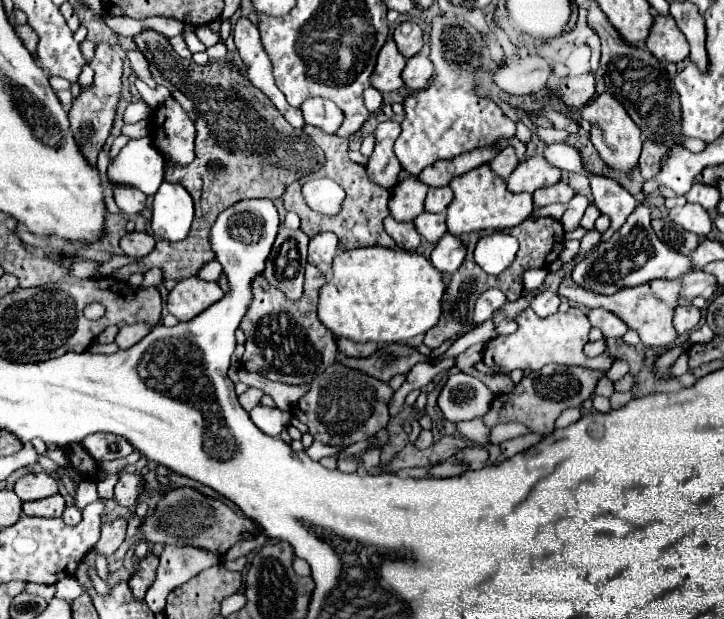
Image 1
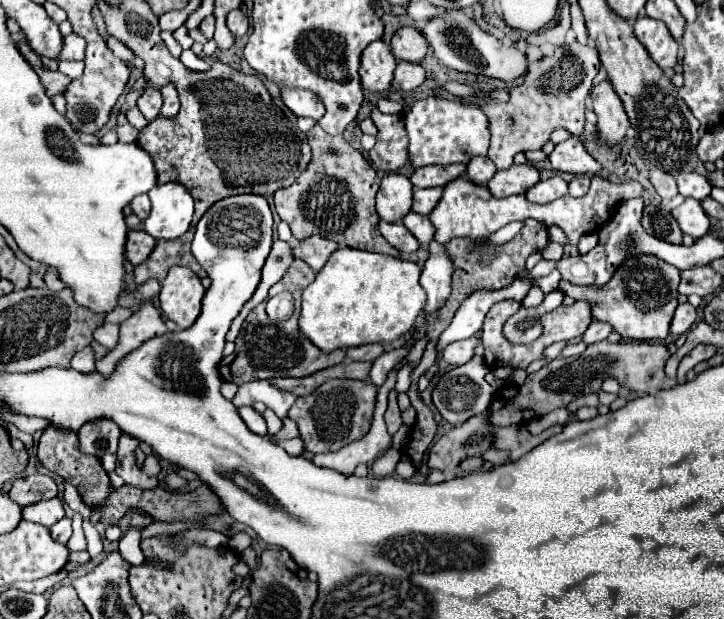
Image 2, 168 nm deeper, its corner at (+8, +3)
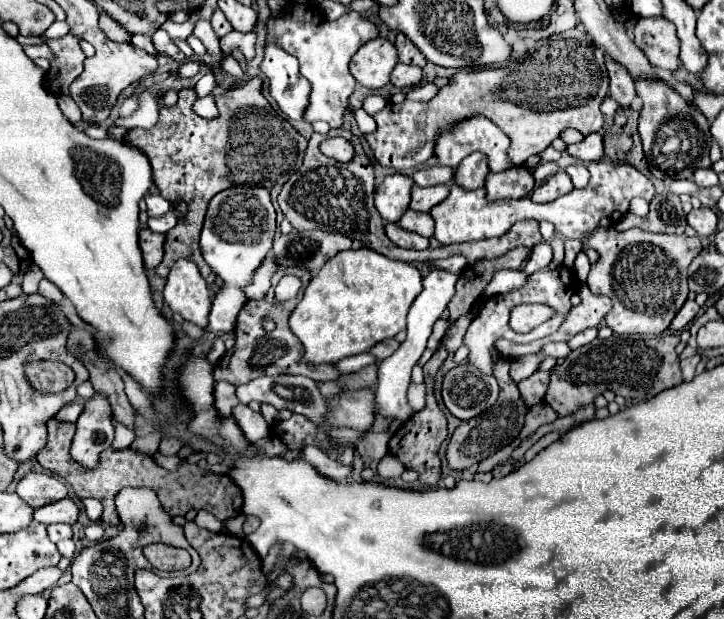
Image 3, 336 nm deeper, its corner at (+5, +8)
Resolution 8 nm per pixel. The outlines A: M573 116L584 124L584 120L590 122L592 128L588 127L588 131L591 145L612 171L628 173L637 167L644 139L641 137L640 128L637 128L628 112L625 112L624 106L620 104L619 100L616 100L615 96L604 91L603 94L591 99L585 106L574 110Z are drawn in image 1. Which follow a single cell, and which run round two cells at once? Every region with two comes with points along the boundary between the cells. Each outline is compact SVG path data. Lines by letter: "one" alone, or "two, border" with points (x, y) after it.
A: one

